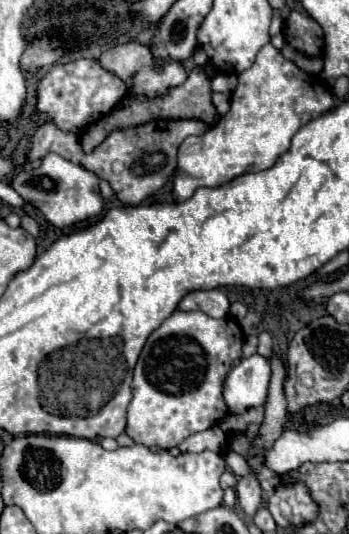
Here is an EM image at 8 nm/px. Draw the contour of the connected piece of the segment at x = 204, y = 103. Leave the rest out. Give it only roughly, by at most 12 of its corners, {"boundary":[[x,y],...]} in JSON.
{"boundary":[[205,68],[147,100],[127,98],[81,136],[91,152],[107,134],[153,120],[215,124]]}

